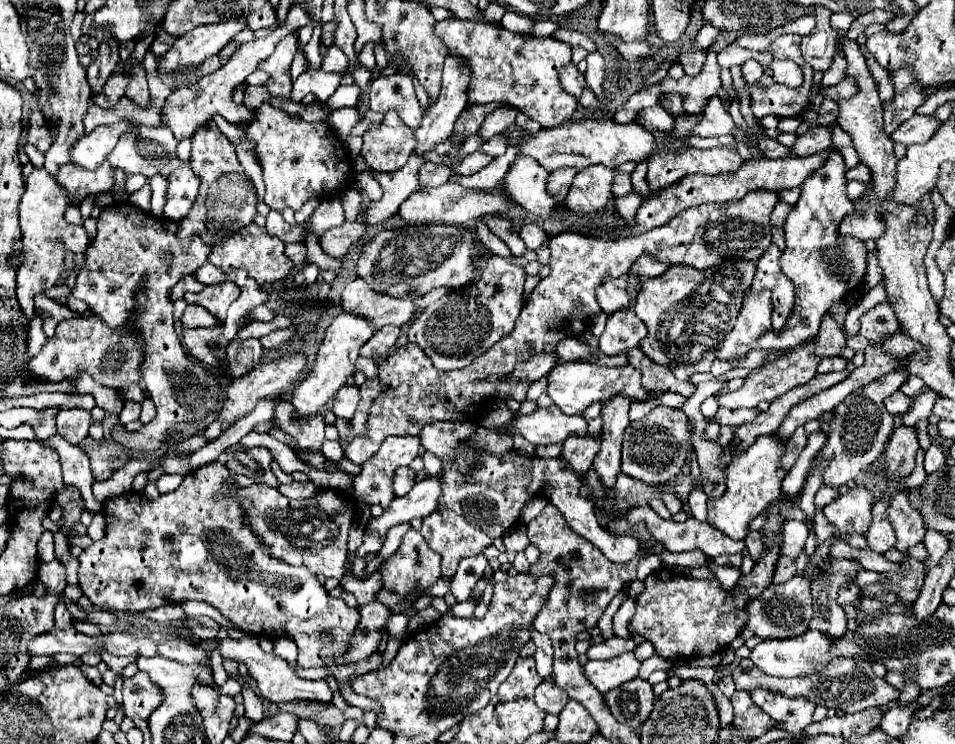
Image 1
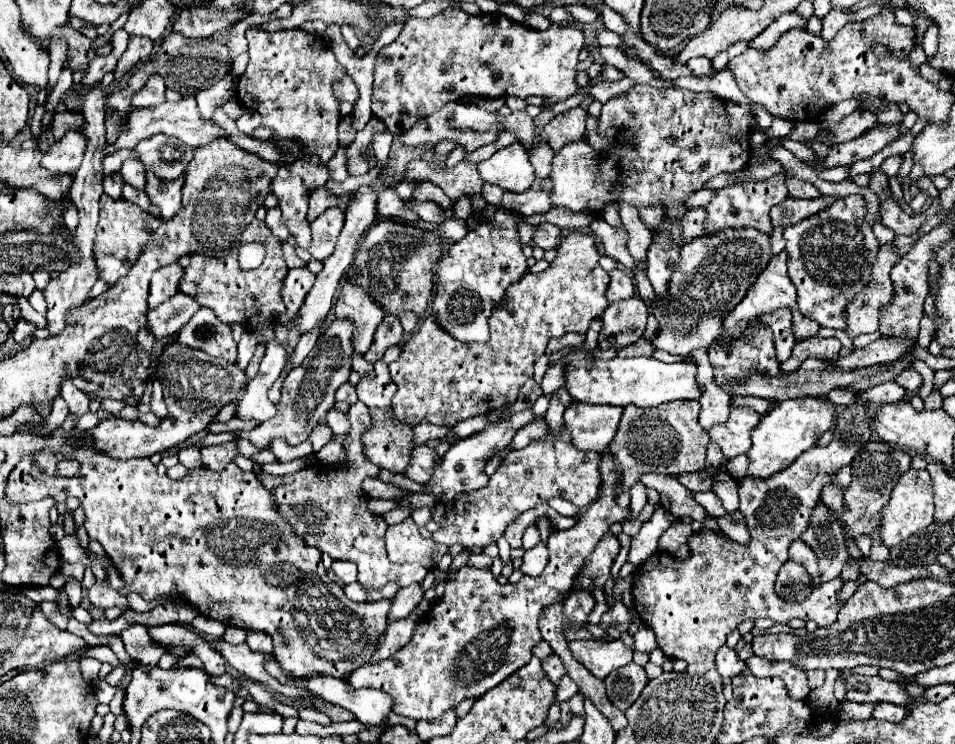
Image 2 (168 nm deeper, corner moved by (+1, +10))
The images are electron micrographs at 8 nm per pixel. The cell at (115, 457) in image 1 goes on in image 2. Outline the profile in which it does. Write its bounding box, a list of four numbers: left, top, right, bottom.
[4,429,392,679]

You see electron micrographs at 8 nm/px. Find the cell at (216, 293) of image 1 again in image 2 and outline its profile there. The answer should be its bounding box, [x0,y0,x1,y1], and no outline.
[180,219,288,331]

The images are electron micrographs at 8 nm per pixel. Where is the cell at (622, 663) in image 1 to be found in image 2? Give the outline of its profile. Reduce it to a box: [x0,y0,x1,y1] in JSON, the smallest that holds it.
[570,639,632,679]

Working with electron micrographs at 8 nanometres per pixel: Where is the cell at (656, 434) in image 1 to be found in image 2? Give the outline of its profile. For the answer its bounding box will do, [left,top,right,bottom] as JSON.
[608,401,710,491]

